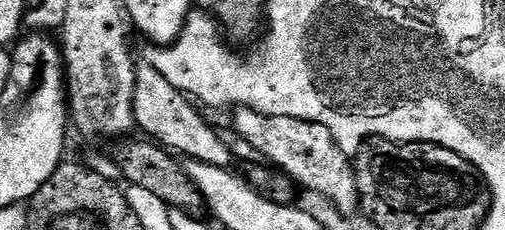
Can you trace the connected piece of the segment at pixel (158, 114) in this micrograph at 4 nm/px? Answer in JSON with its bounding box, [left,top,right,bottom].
[133,61,233,168]

